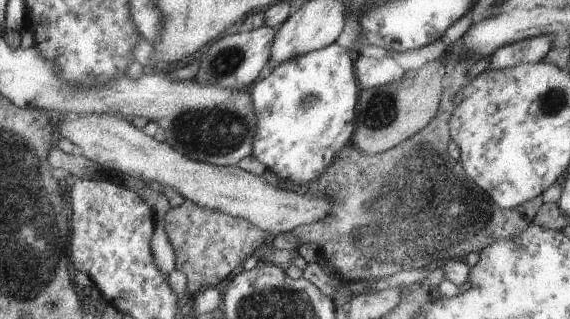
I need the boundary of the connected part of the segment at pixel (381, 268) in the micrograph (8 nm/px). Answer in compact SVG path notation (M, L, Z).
M459 59L453 66L450 85L441 93L438 111L422 129L389 150L374 155L364 154L354 146L345 147L320 178L304 186L295 187L296 192L306 191L310 195L327 198L332 203L324 218L293 227L289 232L294 235L298 247L303 243L315 243L316 255L323 255L329 260L338 277L346 281L366 280L367 277L384 278L388 271L390 274L404 270L415 271L425 266L433 267L447 260L464 262L468 253L479 253L492 242L499 239L508 240L514 233L521 232L531 223L534 214L542 205L543 199L536 196L508 209L498 207L486 192L466 177L459 160L448 156L449 119L455 108L452 99L467 83L469 68L466 59Z

